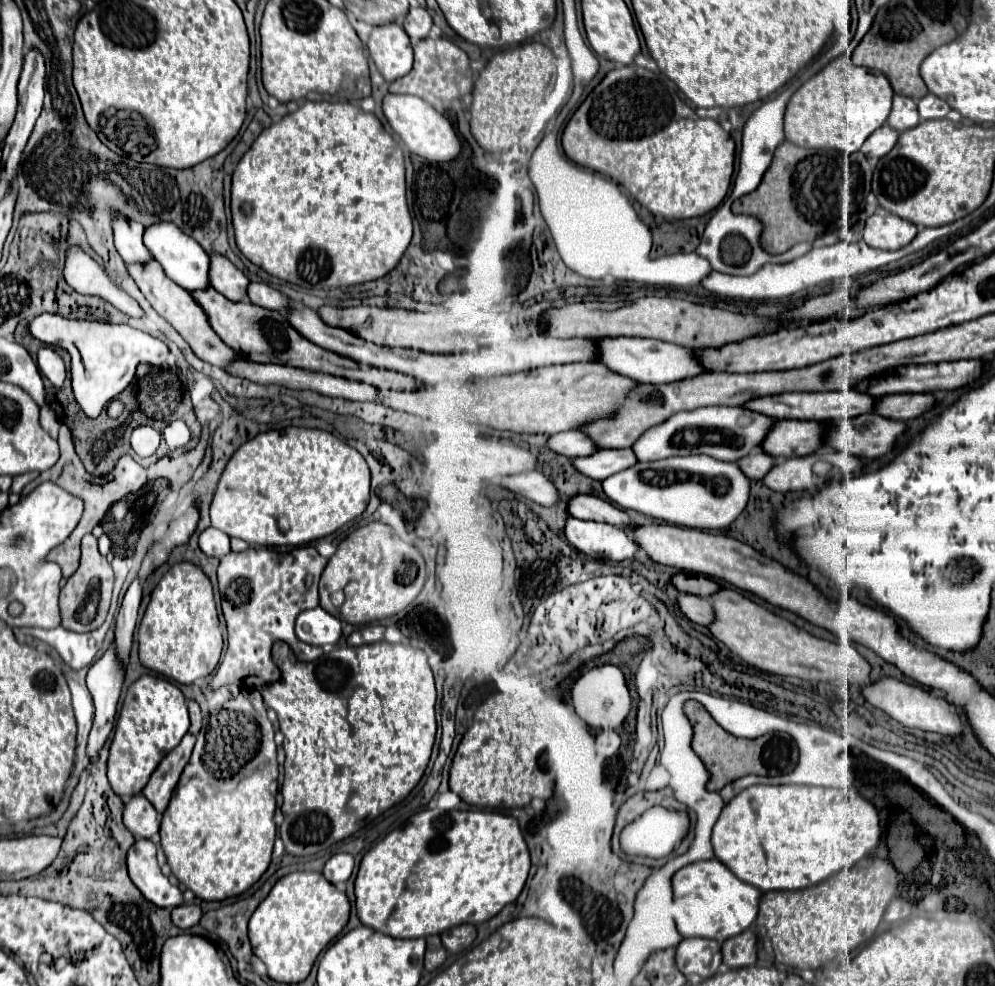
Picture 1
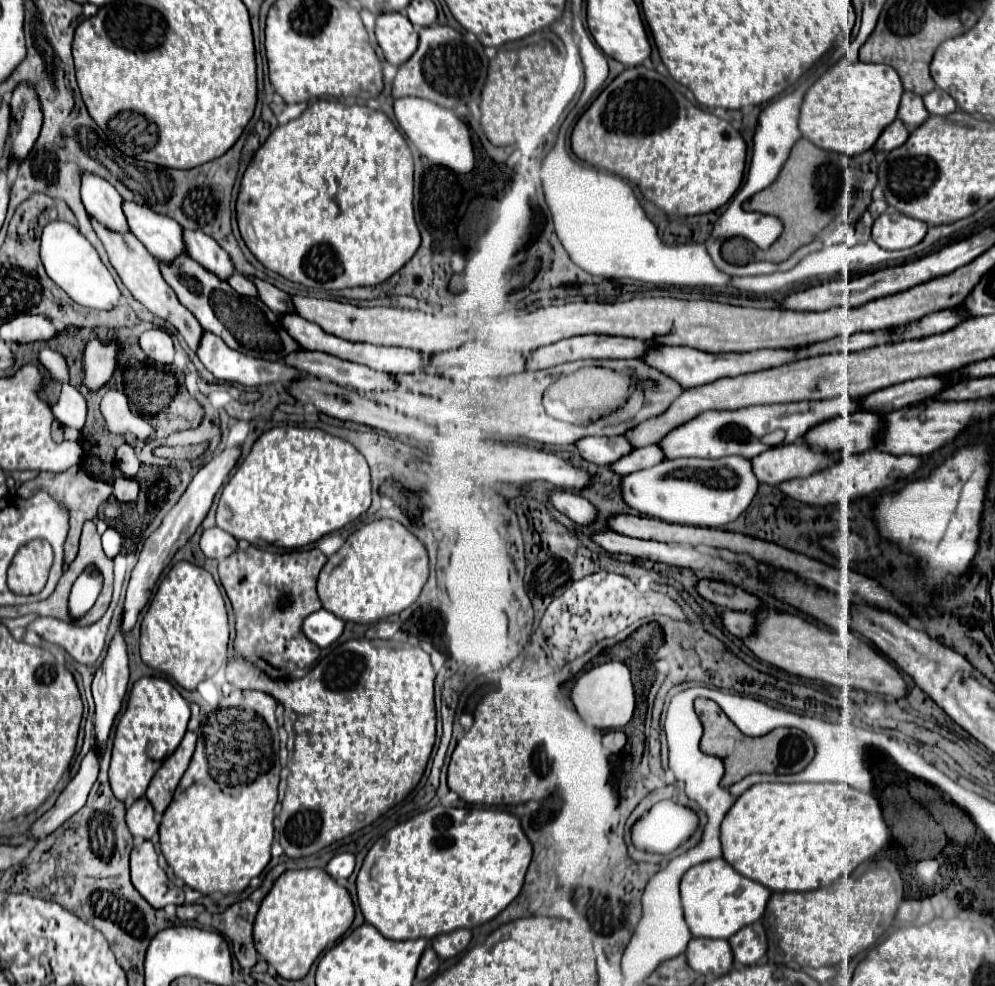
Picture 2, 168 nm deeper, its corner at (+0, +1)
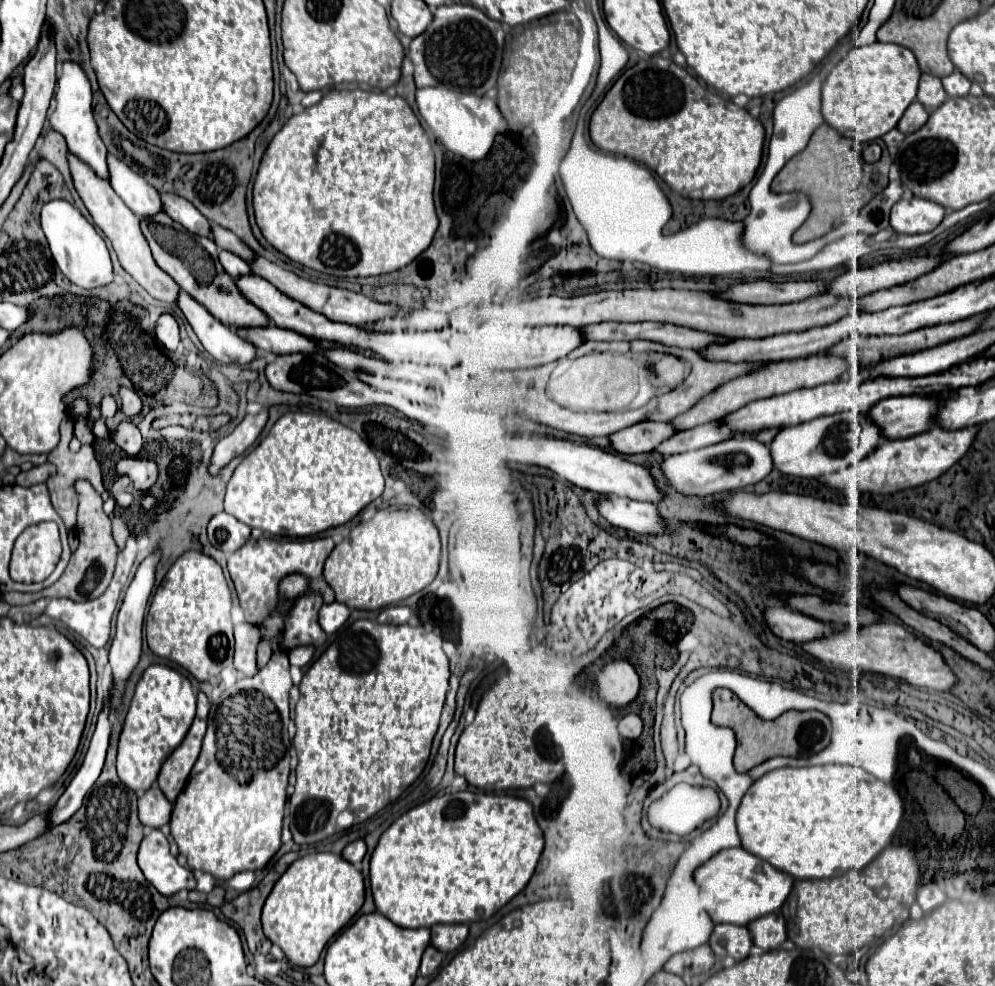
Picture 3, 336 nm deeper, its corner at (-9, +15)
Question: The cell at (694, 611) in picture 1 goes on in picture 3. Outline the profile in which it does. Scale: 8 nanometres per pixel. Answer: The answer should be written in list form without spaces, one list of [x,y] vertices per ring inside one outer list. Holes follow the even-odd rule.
[[[781,606],[767,608],[765,620],[777,636],[797,644],[805,644],[805,642],[835,634],[835,628],[831,624],[825,624],[811,616],[803,616],[801,612],[789,612]]]

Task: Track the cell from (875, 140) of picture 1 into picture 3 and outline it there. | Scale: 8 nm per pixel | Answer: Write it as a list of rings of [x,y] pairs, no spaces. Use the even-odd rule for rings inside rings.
[[[913,102],[907,110],[905,110],[905,116],[899,120],[897,128],[903,132],[903,134],[911,134],[915,130],[919,130],[929,118],[929,112],[927,108],[921,104],[921,102]]]

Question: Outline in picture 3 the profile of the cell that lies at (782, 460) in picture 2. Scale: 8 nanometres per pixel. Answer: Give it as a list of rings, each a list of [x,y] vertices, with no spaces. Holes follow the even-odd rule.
[[[839,412],[833,416],[809,420],[801,426],[783,428],[773,444],[769,444],[769,448],[779,472],[803,478],[819,478],[823,474],[847,468],[849,464],[861,462],[869,454],[869,450],[875,450],[879,446],[881,438],[881,428],[877,428],[877,424],[869,420],[869,414]]]

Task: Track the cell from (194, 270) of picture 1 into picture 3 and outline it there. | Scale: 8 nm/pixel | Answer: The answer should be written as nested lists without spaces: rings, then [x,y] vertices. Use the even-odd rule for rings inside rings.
[[[107,152],[107,164],[109,164],[109,182],[117,196],[137,214],[137,216],[155,216],[155,212],[161,212],[161,200],[159,192],[133,168],[123,164],[123,160],[117,160],[111,152]]]

